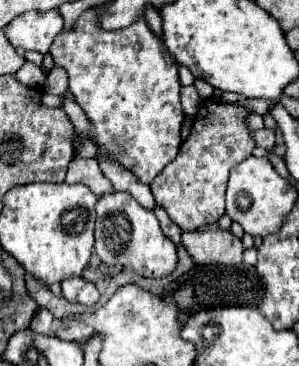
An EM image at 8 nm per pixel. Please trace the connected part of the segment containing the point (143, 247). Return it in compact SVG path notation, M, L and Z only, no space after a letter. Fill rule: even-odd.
M128 192L104 194L96 202L96 244L94 250L104 264L122 264L146 278L168 276L178 262L176 246L160 230L158 218L152 210L142 208Z

